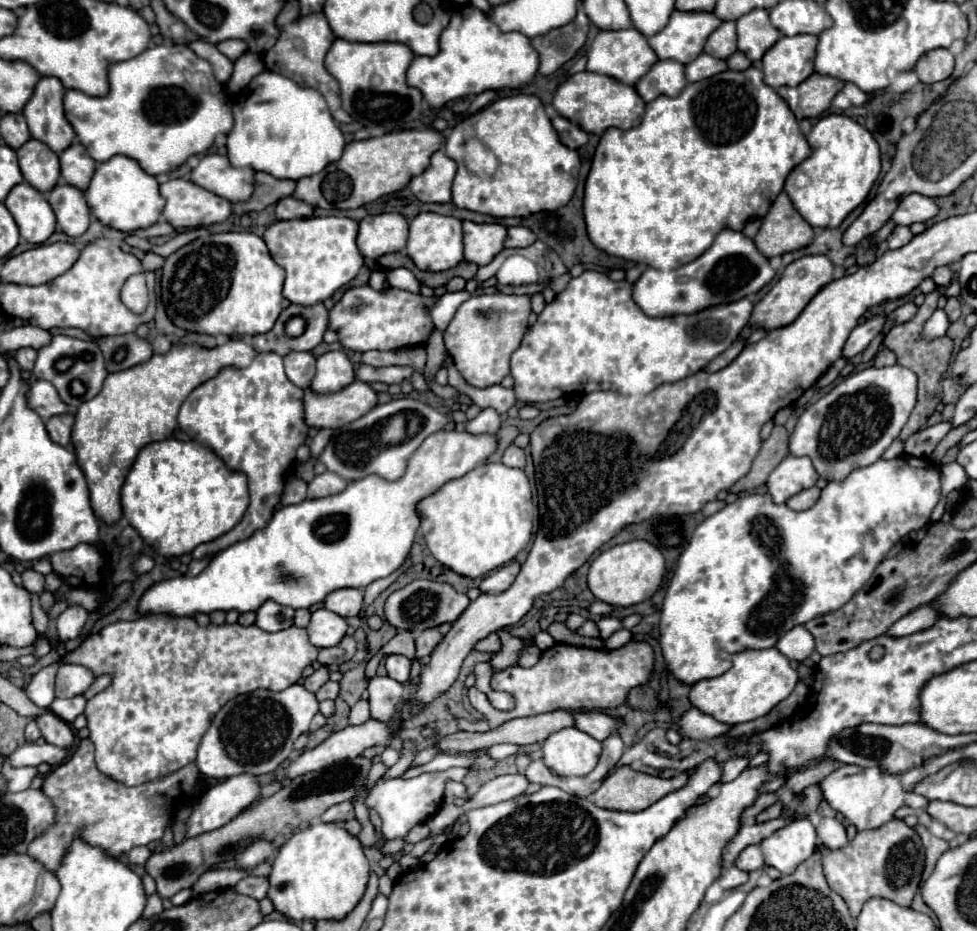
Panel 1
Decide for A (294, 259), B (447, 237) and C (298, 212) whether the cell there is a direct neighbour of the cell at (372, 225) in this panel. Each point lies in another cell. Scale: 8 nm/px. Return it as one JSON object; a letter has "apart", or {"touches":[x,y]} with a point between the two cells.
{"A":{"touches":[356,239]},"B":{"touches":[407,236]},"C":"apart"}

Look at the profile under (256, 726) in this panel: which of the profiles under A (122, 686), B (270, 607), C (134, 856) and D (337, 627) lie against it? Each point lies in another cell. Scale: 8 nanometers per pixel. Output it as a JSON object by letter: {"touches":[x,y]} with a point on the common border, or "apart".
{"A":{"touches":[232,699]},"B":"apart","C":"apart","D":"apart"}

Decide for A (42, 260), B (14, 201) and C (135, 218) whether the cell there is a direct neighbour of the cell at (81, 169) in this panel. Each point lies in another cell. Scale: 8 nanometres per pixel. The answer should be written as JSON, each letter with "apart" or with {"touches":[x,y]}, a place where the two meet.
{"A":"apart","B":"apart","C":{"touches":[91,178]}}

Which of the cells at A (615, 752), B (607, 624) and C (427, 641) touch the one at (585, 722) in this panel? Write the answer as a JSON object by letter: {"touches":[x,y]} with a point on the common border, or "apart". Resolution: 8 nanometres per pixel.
{"A":{"touches":[608,735]},"B":"apart","C":"apart"}

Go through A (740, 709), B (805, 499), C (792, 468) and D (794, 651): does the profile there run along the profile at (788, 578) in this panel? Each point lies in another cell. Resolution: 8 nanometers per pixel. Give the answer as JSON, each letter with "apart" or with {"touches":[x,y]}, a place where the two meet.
{"A":{"touches":[731,663]},"B":{"touches":[807,508]},"C":{"touches":[774,501]},"D":{"touches":[786,632]}}

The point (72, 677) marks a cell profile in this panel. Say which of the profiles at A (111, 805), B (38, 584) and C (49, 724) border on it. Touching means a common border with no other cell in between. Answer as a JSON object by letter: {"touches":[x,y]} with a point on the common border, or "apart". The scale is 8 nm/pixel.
{"A":"apart","B":"apart","C":"apart"}

